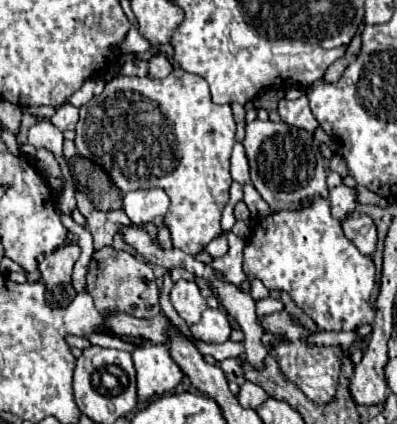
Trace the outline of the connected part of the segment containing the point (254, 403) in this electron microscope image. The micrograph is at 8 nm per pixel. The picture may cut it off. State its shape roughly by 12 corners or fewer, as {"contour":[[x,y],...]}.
{"contour":[[245,382],[239,390],[239,402],[245,408],[257,408],[267,400],[261,386]]}

